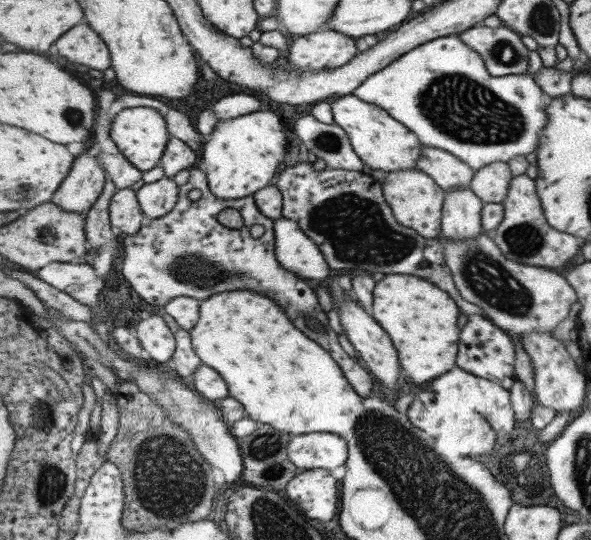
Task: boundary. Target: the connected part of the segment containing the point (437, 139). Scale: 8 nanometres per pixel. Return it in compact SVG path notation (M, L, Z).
M459 35L437 38L406 52L393 64L369 76L354 90L354 95L383 108L418 134L423 145L446 150L477 170L494 162L508 163L515 157L537 152L541 132L550 122L551 100L533 74L492 75L482 55L463 43Z

